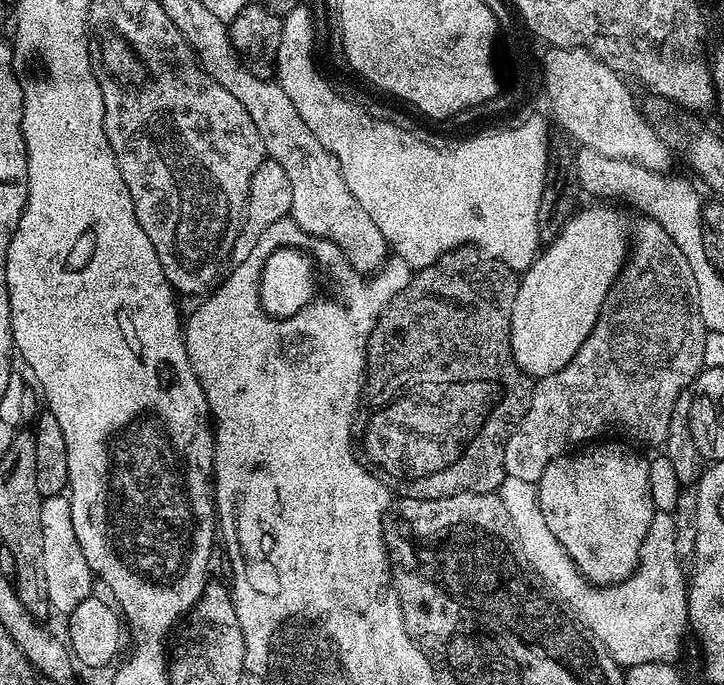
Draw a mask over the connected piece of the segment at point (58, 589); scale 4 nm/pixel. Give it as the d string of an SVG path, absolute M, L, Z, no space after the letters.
M67 495L45 496L42 499L42 566L46 570L48 607L53 613L69 614L80 602L91 597L94 577L74 538L74 522L70 519L70 502Z

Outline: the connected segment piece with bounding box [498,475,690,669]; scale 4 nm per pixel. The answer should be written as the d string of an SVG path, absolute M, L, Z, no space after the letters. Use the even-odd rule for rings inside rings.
M505 475L498 495L502 506L506 506L506 515L510 518L510 526L514 526L516 541L524 562L540 577L544 587L557 600L570 609L573 617L606 651L612 655L625 669L633 668L646 662L672 662L680 652L680 643L684 640L684 631L689 631L688 623L688 580L686 568L680 565L680 556L676 553L676 516L671 512L653 511L650 530L642 542L638 566L620 584L593 587L585 580L584 575L574 566L572 559L566 554L564 547L554 534L550 534L550 526L546 526L546 518L542 518L540 494L537 485L522 482L522 478Z

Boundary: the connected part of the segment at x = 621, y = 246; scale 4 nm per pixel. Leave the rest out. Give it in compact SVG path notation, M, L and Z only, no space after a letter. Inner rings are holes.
M607 203L593 204L593 208L573 214L558 238L547 241L536 261L520 276L518 298L514 298L510 318L510 342L514 362L527 376L554 374L578 354L578 346L594 330L602 302L606 302L606 294L628 259L629 225L624 225L623 218L604 205Z

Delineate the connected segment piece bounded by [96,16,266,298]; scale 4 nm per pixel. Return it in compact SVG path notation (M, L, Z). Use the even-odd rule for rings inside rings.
M136 16L136 20L128 20L128 28L124 28L124 24L120 24L120 28L112 30L113 32L124 32L124 36L128 36L128 40L132 40L131 51L140 52L140 60L144 60L144 68L148 68L148 76L103 76L101 71L96 72L96 81L102 90L104 99L104 129L106 138L110 142L110 150L114 150L118 170L122 170L122 182L126 182L126 190L130 190L130 198L134 202L134 214L138 214L138 226L142 226L142 230L146 230L146 238L150 238L150 243L154 246L154 254L158 254L158 262L162 262L162 270L166 274L170 286L181 297L203 297L205 294L211 293L214 285L221 279L220 267L223 266L224 260L226 264L232 255L232 247L238 238L240 223L244 221L244 207L248 201L250 180L254 178L254 170L258 170L258 166L266 158L264 143L258 134L258 126L254 126L254 118L250 118L250 114L246 114L246 106L242 106L242 102L238 102L238 98L234 98L234 94L222 90L222 86L218 86L218 82L214 82L214 78L210 78L210 74L204 72L199 58L186 42L186 38L182 38L182 34L178 30L178 26L174 26L174 22L164 20L164 24L156 24L156 28L152 28L152 20L144 20L144 16Z

